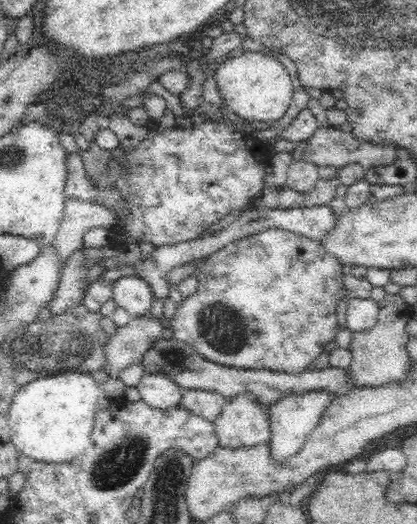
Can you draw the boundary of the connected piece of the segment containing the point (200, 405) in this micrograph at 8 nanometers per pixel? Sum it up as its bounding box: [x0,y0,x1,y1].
[180,389,227,422]

